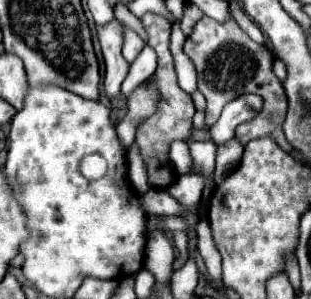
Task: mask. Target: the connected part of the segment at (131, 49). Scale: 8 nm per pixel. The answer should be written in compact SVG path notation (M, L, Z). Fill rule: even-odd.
M126 27L126 33L124 33L124 49L122 49L122 55L128 63L132 63L136 59L136 55L142 51L146 43L138 37L138 33L134 33L132 29Z

